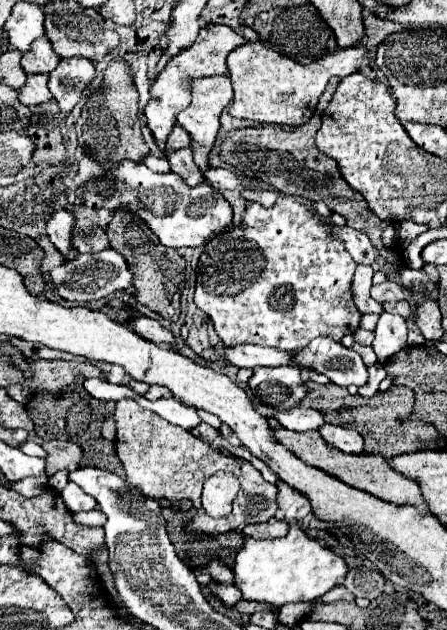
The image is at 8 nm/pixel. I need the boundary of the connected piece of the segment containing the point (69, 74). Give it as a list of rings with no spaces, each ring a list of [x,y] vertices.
[[[84,57],[62,59],[56,71],[50,73],[48,87],[52,87],[52,95],[60,105],[62,113],[70,113],[74,105],[82,99],[82,91],[94,81],[96,69],[92,61]]]

